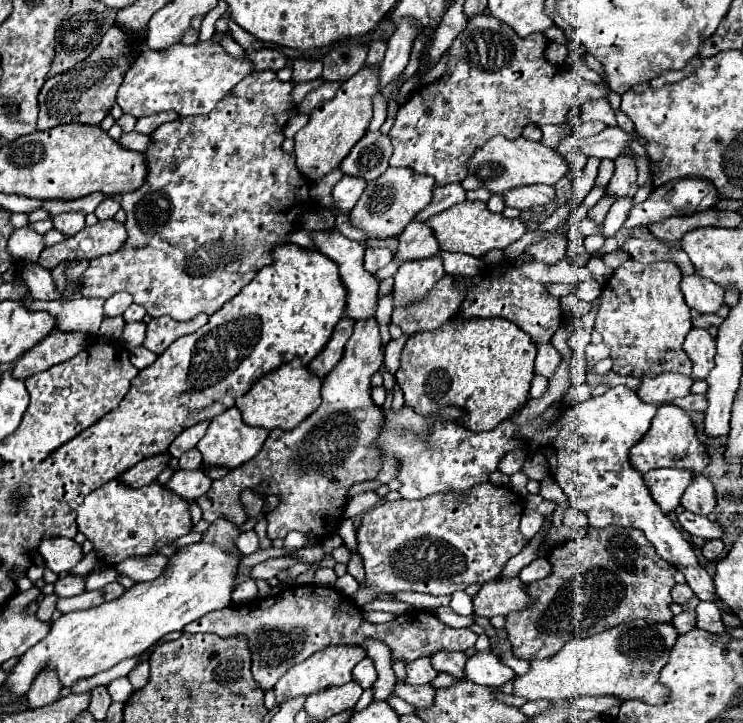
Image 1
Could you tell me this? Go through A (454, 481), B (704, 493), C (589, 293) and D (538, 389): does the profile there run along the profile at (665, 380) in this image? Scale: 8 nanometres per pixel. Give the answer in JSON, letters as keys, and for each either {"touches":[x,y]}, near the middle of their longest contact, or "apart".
{"A":{"touches":[645,401]},"B":"apart","C":"apart","D":"apart"}

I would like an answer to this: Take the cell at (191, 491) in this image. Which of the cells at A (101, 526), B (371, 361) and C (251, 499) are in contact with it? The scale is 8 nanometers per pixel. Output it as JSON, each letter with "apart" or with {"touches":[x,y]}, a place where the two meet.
{"A":{"touches":[175,493]},"B":{"touches":[206,491]},"C":"apart"}

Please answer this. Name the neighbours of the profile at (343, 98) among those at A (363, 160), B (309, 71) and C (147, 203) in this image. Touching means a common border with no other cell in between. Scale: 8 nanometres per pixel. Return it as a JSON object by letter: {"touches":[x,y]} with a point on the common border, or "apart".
{"A":{"touches":[351,148]},"B":"apart","C":{"touches":[299,170]}}

